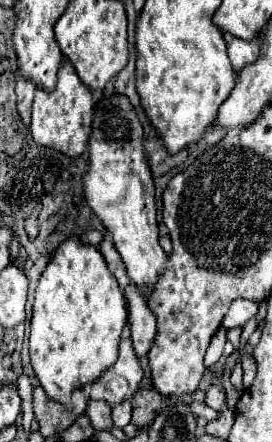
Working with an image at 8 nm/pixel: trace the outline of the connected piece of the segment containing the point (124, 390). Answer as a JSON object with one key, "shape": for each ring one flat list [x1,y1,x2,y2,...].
{"shape":[[127,320,119,344,117,363,91,385,89,395,91,399,107,401,113,407,135,395,135,391,139,389,141,377,143,377,143,369,133,349,130,323]]}

